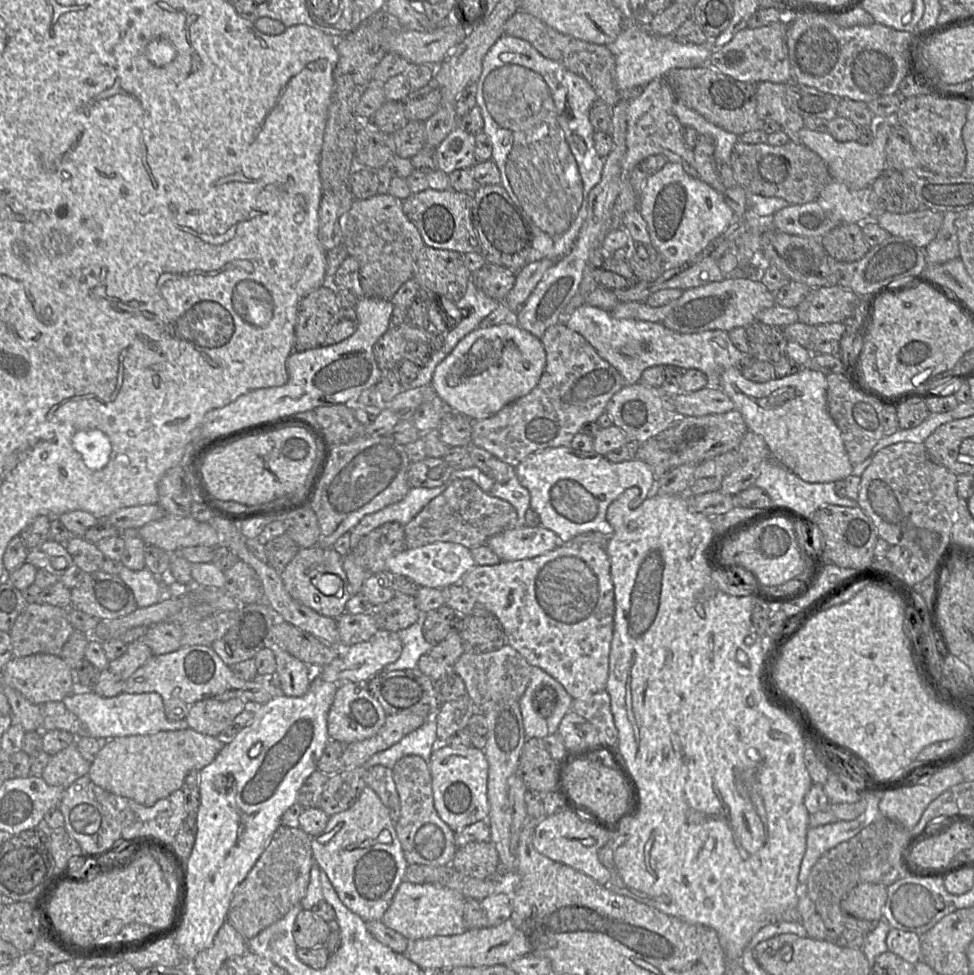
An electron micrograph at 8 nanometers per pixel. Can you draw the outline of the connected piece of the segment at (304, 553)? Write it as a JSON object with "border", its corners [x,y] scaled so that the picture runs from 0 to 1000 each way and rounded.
{"border":[[[324,558],[318,562],[307,562],[287,591],[293,604],[303,615],[330,631],[346,635],[355,628],[354,621],[360,610],[352,585],[352,570],[342,561],[334,562]]]}

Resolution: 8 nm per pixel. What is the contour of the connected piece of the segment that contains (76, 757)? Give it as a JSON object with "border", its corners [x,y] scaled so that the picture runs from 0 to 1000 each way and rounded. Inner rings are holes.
{"border":[[[75,762],[51,775],[43,798],[49,805],[70,808],[80,798],[90,794],[92,785]]]}

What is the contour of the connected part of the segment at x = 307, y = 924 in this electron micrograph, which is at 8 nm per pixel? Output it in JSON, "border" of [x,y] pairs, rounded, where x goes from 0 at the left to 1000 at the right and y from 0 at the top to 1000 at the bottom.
{"border":[[[311,932],[304,942],[301,961],[307,972],[321,972],[333,970],[340,956],[337,946]]]}

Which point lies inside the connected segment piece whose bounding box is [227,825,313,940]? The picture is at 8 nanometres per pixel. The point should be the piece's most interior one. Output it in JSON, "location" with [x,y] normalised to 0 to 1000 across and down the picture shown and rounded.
{"location":[286,903]}

